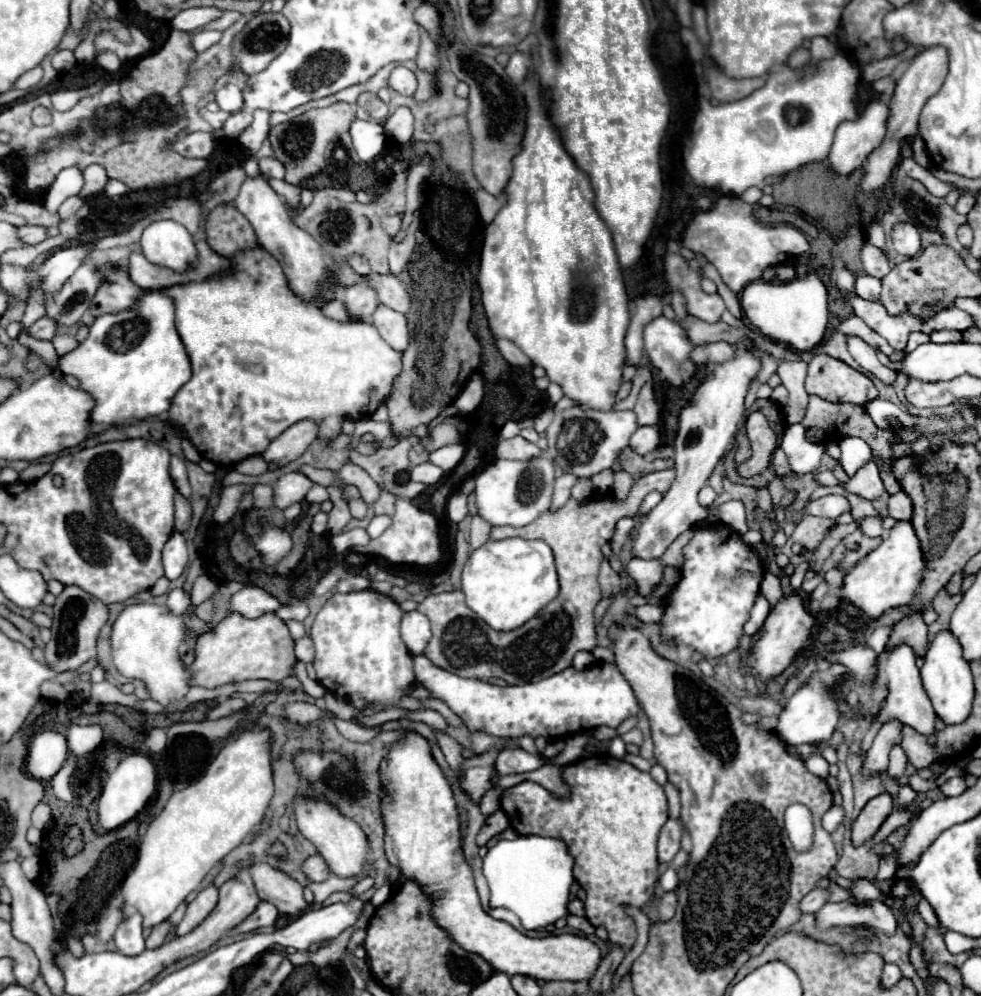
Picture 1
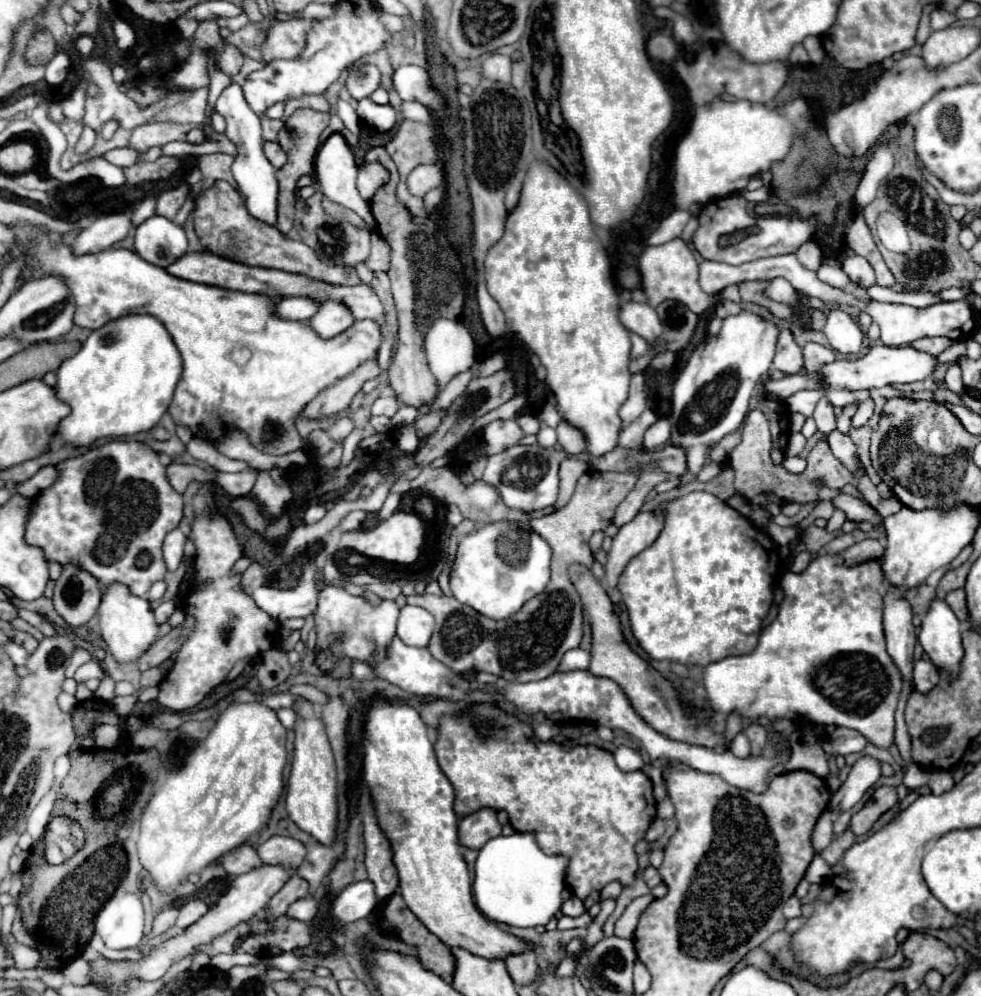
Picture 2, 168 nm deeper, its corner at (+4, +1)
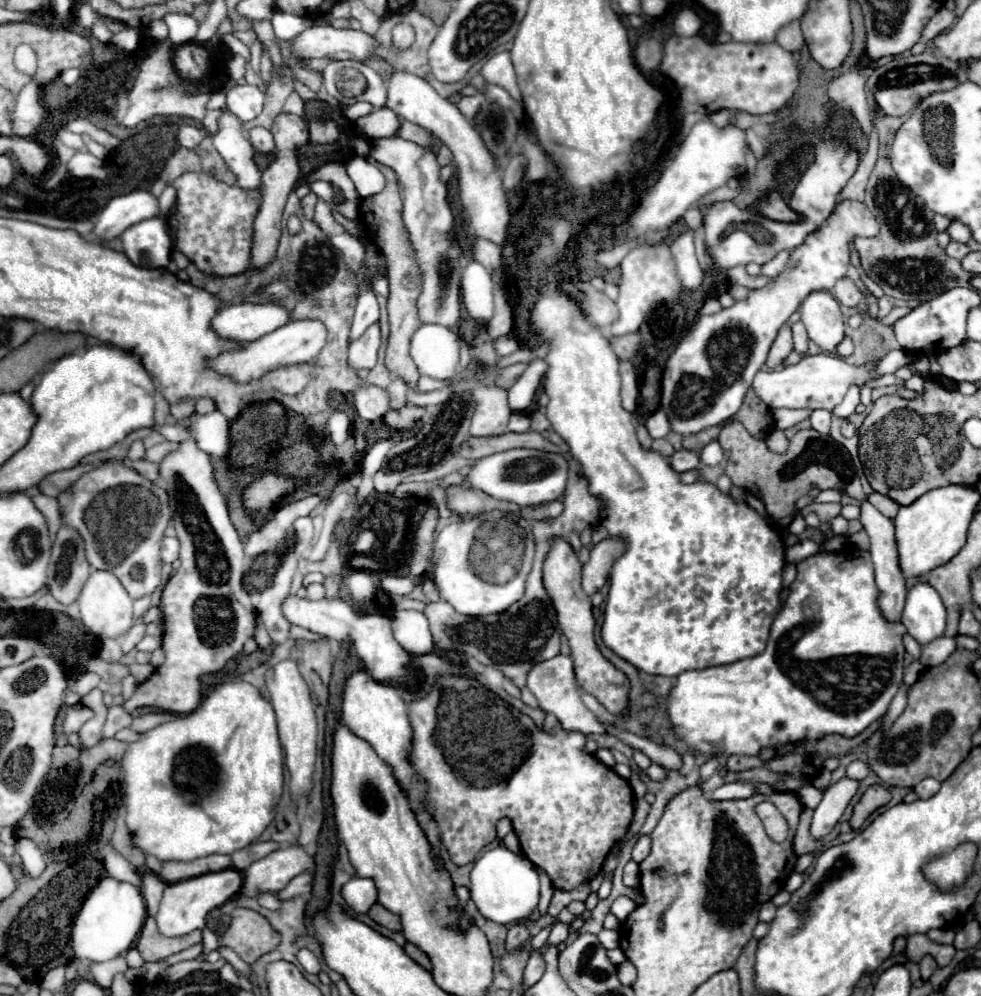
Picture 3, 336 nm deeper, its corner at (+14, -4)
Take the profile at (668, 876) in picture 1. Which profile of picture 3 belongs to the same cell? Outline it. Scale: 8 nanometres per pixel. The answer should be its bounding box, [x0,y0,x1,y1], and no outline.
[624,861,640,889]

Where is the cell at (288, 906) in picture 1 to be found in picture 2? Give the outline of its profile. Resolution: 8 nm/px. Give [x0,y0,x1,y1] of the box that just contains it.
[218,844,262,876]

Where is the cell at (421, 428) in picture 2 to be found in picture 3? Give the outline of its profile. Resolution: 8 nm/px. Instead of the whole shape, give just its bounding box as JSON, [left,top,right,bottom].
[384,405,426,431]

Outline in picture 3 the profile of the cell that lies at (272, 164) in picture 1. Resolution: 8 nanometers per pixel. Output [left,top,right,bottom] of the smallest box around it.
[248,127,274,155]

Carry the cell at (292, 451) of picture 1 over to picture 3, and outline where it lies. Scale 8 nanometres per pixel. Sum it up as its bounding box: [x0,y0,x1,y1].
[348,323,380,371]

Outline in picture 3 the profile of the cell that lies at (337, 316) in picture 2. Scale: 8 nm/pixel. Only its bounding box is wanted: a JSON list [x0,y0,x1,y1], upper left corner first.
[208,319,328,383]

